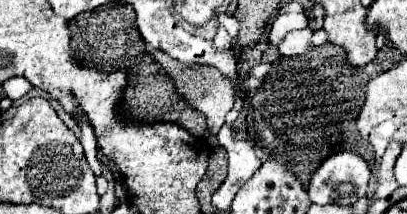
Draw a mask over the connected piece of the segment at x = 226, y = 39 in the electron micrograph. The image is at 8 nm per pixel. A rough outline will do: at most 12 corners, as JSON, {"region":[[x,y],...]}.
{"region":[[218,25],[214,47],[224,49],[232,45],[232,37]]}

